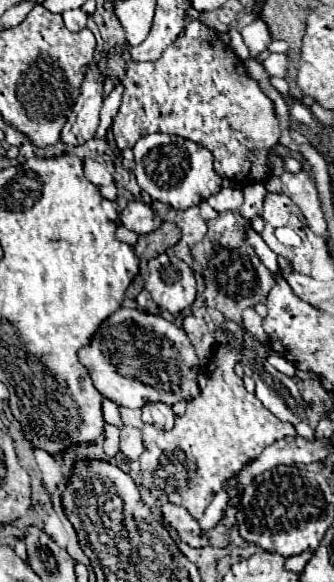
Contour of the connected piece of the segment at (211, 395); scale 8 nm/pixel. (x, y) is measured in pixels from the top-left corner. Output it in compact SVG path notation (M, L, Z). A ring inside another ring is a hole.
M219 345L215 355L213 355L213 367L207 367L207 385L201 391L197 399L193 399L187 405L187 413L183 417L175 419L173 431L161 431L155 429L153 425L143 427L143 441L145 441L145 453L139 457L141 461L141 477L143 477L143 487L155 495L157 499L167 499L169 503L183 505L193 519L201 519L207 505L213 501L215 493L221 491L225 481L237 473L247 461L257 457L265 445L271 445L273 441L293 435L295 427L289 423L279 421L269 413L263 403L245 389L243 379L233 371L233 357L237 357L231 349Z

